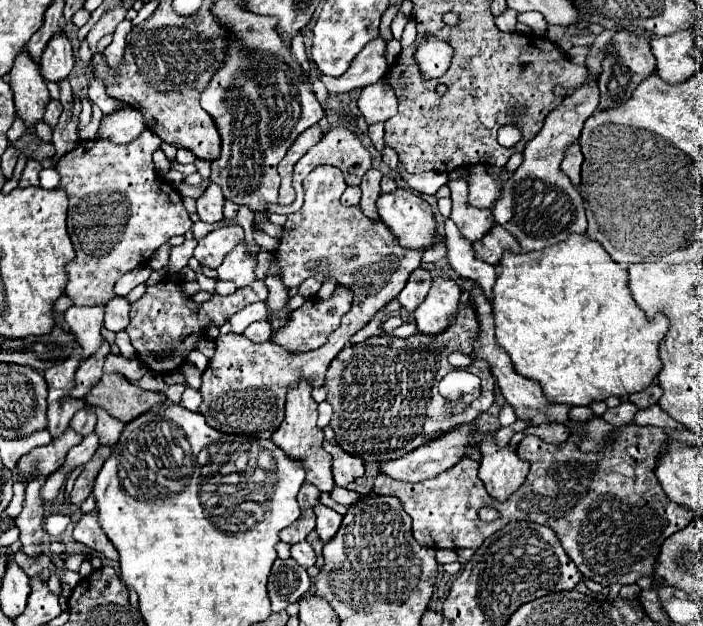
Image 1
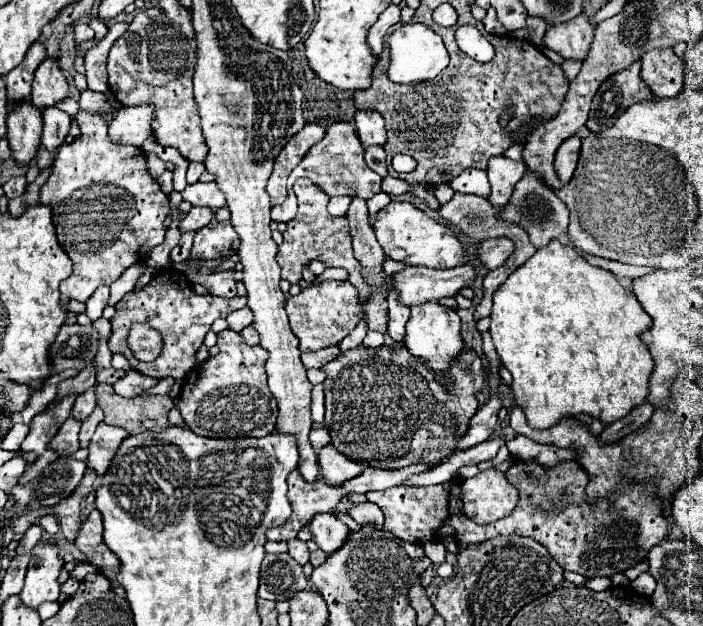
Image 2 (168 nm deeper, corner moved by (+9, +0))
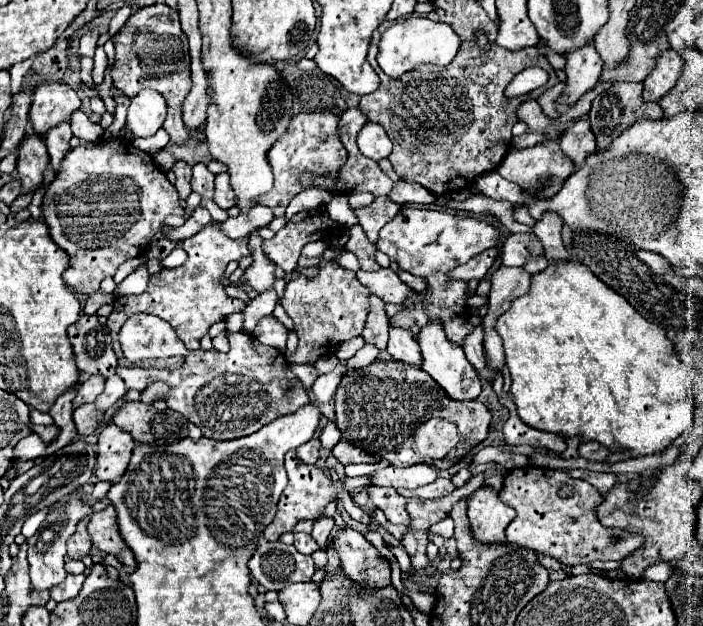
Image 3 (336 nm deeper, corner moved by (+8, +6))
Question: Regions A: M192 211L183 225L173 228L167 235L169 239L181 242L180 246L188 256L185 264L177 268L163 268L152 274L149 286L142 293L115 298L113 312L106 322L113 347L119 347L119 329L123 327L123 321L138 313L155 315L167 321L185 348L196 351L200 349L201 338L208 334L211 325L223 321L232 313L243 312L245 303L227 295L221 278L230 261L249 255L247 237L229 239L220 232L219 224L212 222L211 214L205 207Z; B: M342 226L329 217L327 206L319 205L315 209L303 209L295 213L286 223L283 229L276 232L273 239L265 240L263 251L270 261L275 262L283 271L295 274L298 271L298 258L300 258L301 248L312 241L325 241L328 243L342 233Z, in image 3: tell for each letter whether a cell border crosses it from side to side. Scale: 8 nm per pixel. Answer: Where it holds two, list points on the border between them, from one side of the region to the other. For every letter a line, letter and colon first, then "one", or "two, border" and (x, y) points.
A: two, border (212, 223), (207, 224), (181, 242)
B: one

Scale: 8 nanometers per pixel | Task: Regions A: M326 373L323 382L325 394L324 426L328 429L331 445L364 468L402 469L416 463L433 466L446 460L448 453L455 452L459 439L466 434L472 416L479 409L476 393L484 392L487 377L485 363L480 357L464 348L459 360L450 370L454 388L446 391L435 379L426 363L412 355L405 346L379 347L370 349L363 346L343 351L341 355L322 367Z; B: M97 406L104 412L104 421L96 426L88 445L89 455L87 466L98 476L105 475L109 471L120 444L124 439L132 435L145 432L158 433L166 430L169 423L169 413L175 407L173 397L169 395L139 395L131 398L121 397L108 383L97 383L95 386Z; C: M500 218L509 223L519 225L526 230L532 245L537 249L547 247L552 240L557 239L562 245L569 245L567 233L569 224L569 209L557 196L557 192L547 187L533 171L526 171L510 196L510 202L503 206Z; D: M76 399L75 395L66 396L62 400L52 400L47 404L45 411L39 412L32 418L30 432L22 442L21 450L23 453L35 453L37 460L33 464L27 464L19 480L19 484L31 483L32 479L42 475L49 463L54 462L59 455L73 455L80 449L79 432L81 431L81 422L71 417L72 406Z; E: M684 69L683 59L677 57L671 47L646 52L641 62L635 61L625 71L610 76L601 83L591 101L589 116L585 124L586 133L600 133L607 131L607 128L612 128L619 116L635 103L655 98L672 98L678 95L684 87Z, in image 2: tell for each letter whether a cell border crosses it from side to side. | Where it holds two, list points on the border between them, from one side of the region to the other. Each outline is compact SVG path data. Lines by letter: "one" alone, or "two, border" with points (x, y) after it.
A: one
B: two, border (103, 422), (113, 426), (120, 426), (129, 435)
C: one
D: two, border (70, 417), (51, 438), (50, 446), (59, 454)
E: two, border (641, 62), (640, 78), (655, 97)

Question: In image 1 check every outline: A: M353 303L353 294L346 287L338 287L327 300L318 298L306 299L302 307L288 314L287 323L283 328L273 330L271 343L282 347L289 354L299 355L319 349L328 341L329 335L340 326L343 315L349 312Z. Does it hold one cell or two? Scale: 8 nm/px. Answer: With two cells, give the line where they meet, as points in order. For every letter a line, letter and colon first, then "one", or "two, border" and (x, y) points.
A: one

